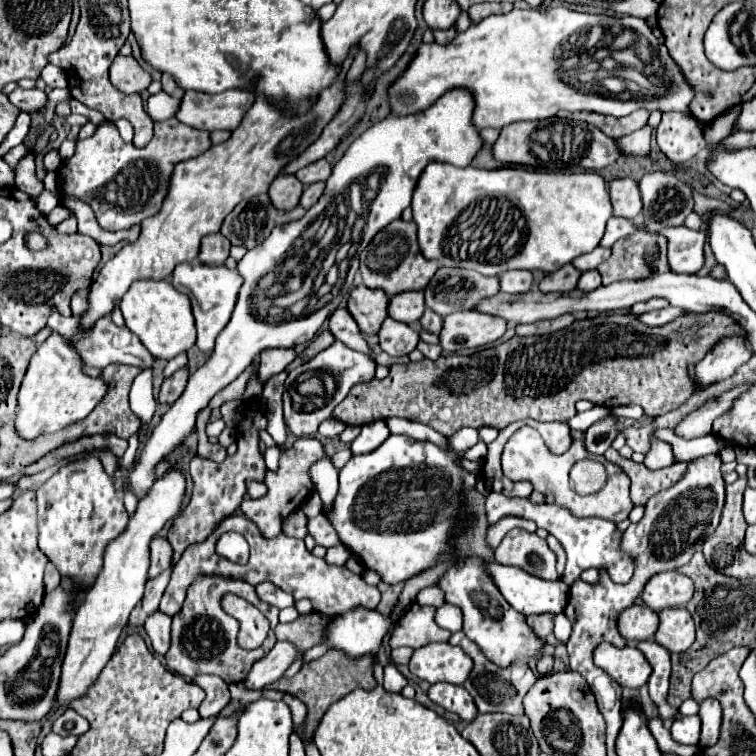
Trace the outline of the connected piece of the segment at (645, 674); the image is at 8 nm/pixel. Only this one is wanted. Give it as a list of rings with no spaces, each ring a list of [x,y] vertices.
[[[602,642],[594,650],[594,664],[608,672],[624,688],[640,688],[650,678],[650,664],[636,646],[616,648]]]

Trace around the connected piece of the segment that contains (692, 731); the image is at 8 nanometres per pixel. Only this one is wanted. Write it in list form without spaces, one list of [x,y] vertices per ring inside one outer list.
[[[678,716],[674,720],[670,732],[678,744],[698,744],[700,718],[698,716]]]

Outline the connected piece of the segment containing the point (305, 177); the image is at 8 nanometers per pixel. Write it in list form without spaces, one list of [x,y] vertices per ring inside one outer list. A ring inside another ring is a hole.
[[[322,158],[322,160],[316,160],[316,162],[308,164],[308,166],[304,166],[302,170],[298,170],[296,178],[304,186],[308,186],[308,184],[314,184],[314,182],[320,182],[320,180],[328,180],[330,170],[332,170],[332,166]]]

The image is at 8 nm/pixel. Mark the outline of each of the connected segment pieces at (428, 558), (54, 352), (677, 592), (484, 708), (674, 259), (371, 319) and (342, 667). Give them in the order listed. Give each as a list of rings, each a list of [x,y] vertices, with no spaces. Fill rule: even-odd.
[[[390,436],[374,452],[352,456],[340,470],[340,490],[334,508],[326,514],[326,518],[340,534],[342,544],[348,546],[366,568],[380,572],[384,582],[398,584],[434,566],[434,560],[446,550],[446,540],[460,504],[462,482],[474,486],[478,476],[466,474],[458,468],[454,454],[446,454],[430,442],[416,442],[408,436]]]
[[[52,332],[38,346],[18,394],[20,410],[16,416],[16,430],[22,438],[32,440],[40,434],[62,430],[64,426],[80,422],[94,410],[94,406],[106,396],[108,384],[102,376],[88,376],[84,366],[86,364],[76,346],[58,332]]]
[[[662,572],[662,574],[652,576],[646,582],[646,586],[642,590],[642,600],[650,610],[660,612],[670,606],[688,604],[692,594],[694,594],[694,586],[684,574]]]
[[[454,632],[450,636],[450,644],[452,646],[460,646],[474,660],[472,676],[468,676],[468,682],[464,682],[464,688],[474,698],[476,708],[480,710],[480,714],[486,714],[486,712],[506,712],[506,714],[518,716],[518,714],[524,712],[522,710],[522,698],[532,688],[532,684],[536,682],[536,676],[528,668],[528,664],[516,662],[516,666],[510,666],[508,670],[500,670],[496,664],[488,662],[488,658],[484,658],[484,654],[480,654],[480,650],[476,650],[474,642],[464,638],[464,632]]]
[[[686,226],[662,230],[668,238],[668,264],[672,272],[694,274],[704,264],[704,240],[706,234],[702,230],[690,230]]]
[[[358,286],[348,296],[348,310],[364,334],[378,334],[382,322],[388,318],[390,298],[380,288]]]
[[[330,650],[328,654],[324,654],[322,658],[318,660],[312,660],[312,662],[306,662],[302,664],[300,672],[292,678],[280,678],[276,682],[272,682],[270,686],[266,688],[272,688],[272,690],[280,690],[280,692],[288,692],[296,698],[300,698],[306,706],[308,706],[308,718],[306,718],[306,724],[304,724],[304,734],[306,736],[312,736],[312,730],[318,726],[320,718],[324,716],[324,712],[328,710],[328,706],[336,700],[340,700],[342,696],[346,696],[346,692],[354,690],[354,688],[364,688],[364,690],[372,690],[376,688],[376,678],[374,678],[374,672],[372,672],[372,658],[370,656],[364,656],[364,658],[346,658],[344,654],[340,652],[334,652]]]

